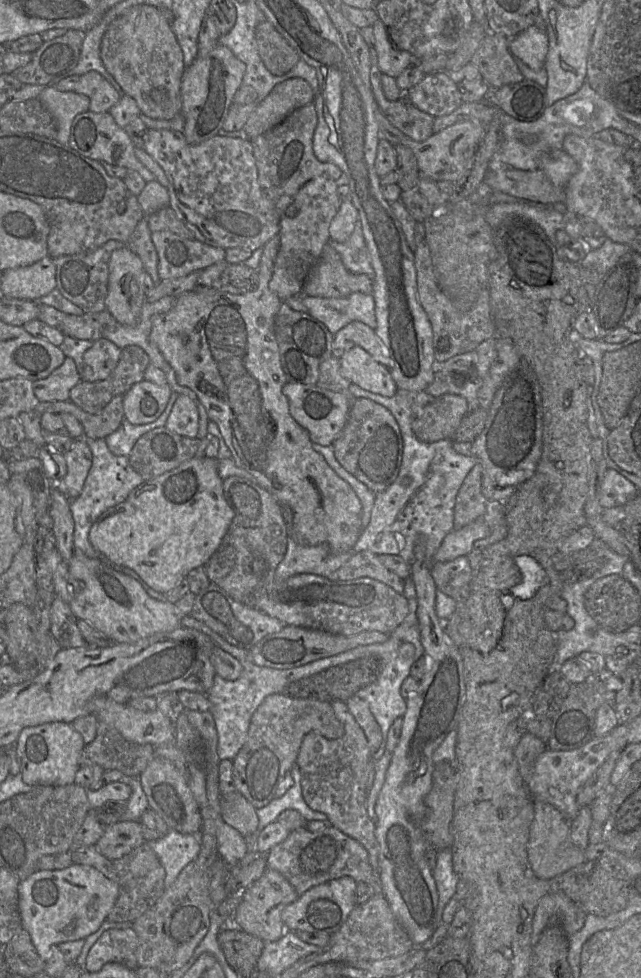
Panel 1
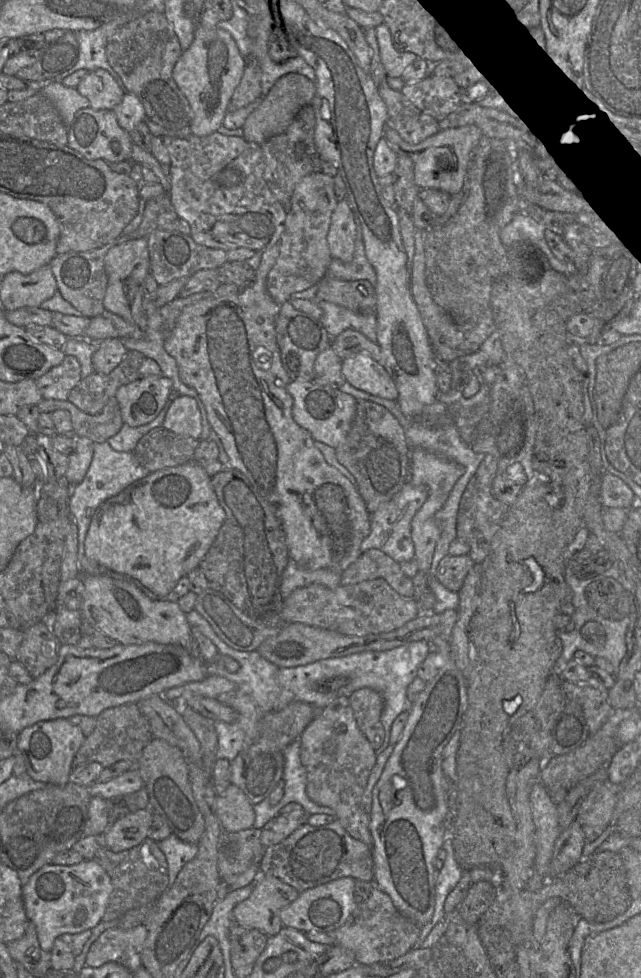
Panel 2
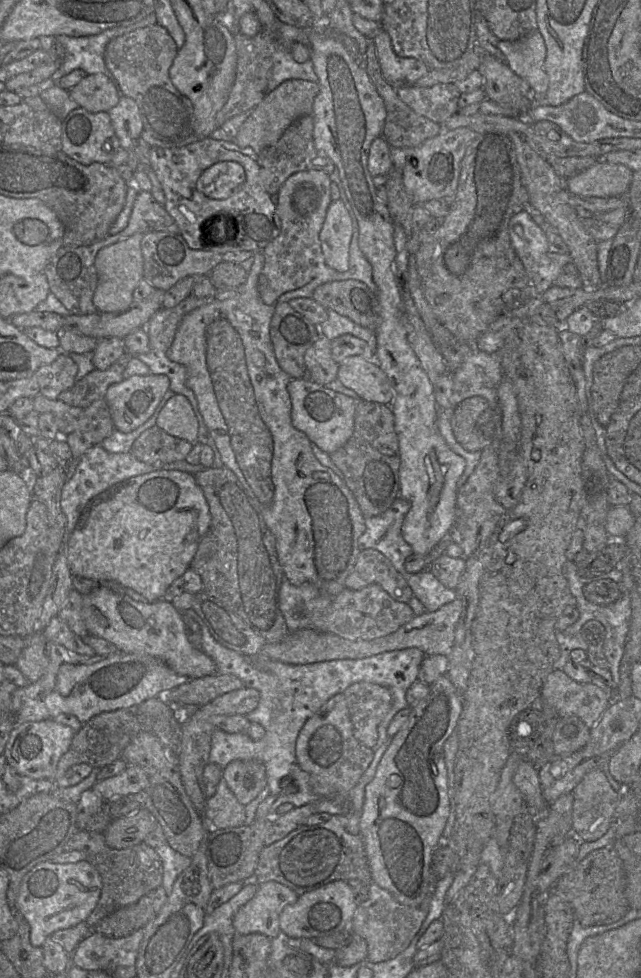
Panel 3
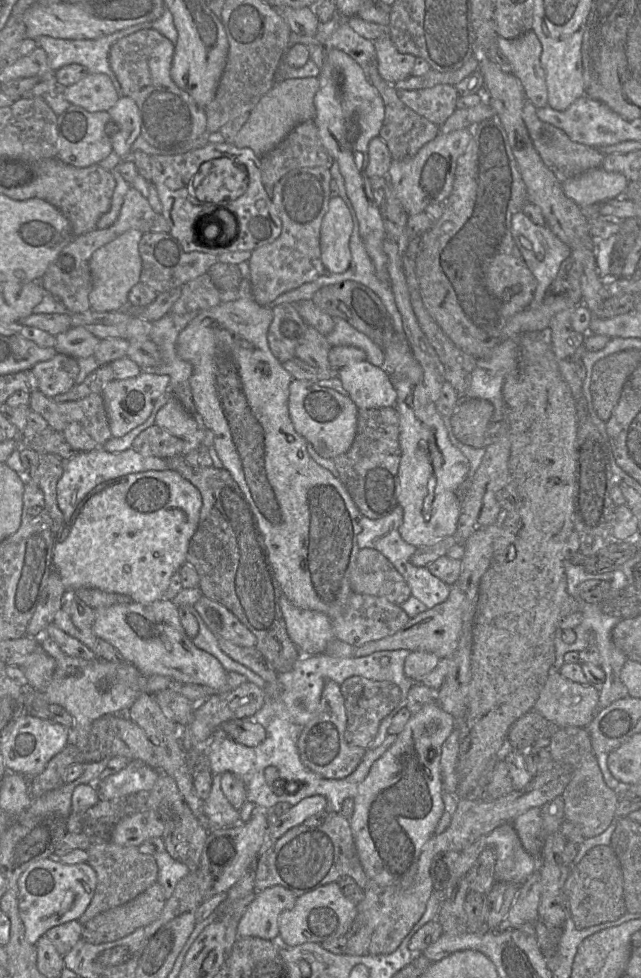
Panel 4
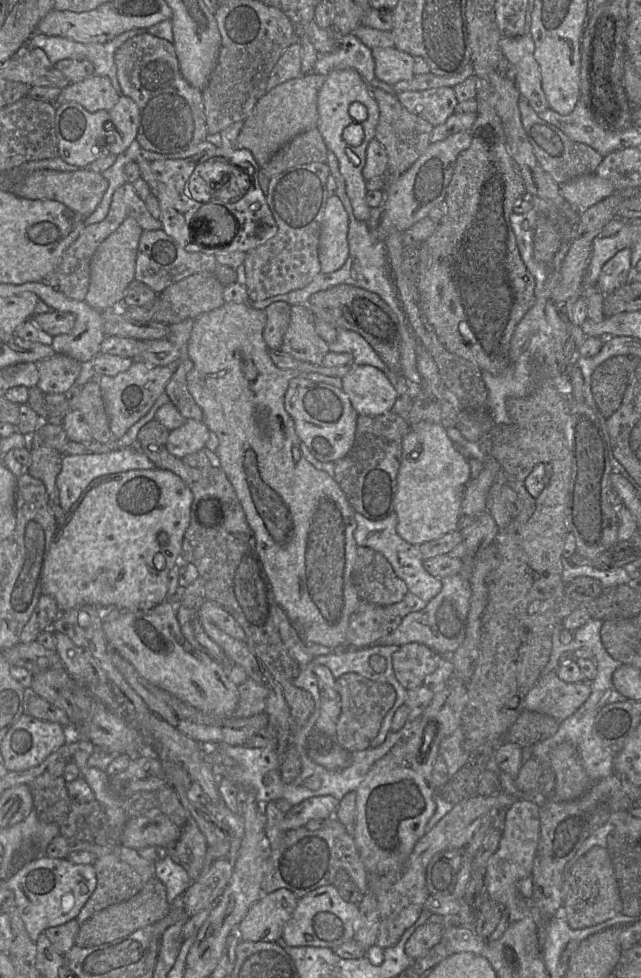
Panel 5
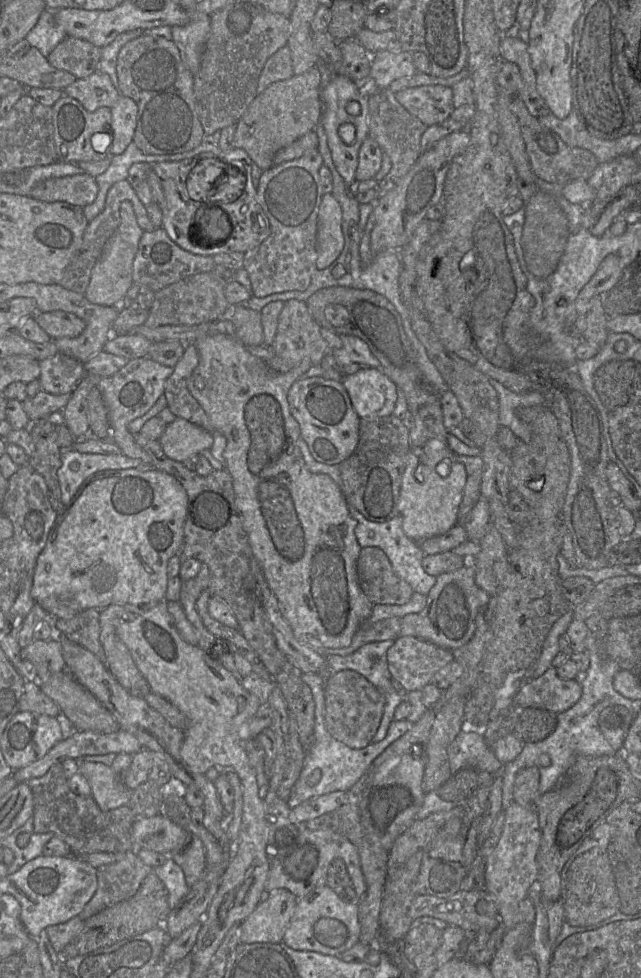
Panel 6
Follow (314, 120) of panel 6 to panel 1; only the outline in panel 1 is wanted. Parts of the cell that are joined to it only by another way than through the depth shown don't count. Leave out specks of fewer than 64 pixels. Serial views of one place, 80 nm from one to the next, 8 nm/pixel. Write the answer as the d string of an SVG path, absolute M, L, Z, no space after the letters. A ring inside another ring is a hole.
M302 78L278 83L250 114L243 130L252 140L281 123L294 110L313 103L315 93Z

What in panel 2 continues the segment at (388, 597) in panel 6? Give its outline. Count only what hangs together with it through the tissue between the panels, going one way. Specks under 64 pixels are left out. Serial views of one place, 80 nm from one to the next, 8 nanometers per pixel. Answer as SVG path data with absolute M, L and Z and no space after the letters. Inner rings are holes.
M374 548L361 552L355 562L340 574L340 585L352 585L377 578L384 579L402 597L413 598L411 578L403 573L399 563Z

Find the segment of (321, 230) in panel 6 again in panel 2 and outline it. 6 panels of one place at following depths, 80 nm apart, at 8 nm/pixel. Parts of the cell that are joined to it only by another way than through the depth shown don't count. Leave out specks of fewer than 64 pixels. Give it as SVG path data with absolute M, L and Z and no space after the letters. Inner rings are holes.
M343 199L334 209L327 233L327 244L332 258L350 262L354 253L356 223L348 202Z

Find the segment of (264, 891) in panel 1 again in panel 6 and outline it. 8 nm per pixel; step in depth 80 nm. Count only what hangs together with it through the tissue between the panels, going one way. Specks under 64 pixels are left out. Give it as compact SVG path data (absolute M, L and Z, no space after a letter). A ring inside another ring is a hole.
M286 889L267 893L253 912L239 924L239 942L280 943L297 902L298 898Z

